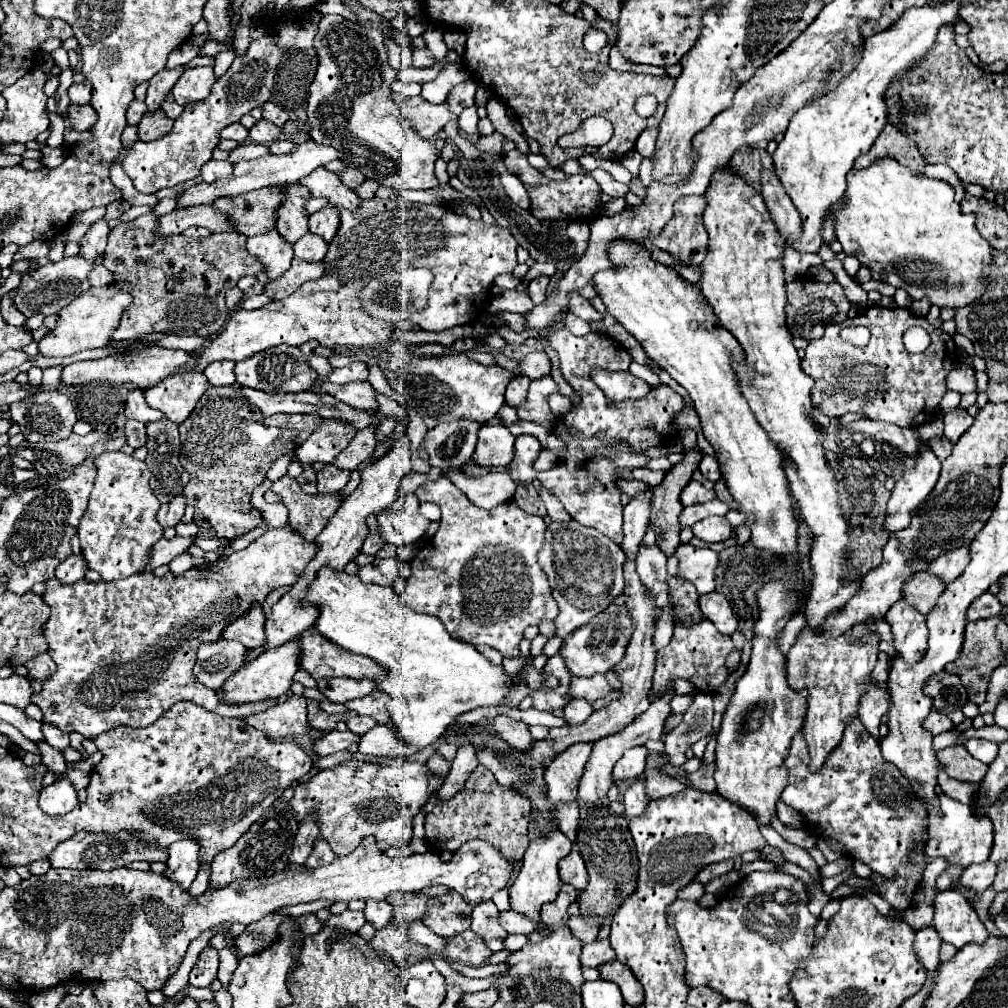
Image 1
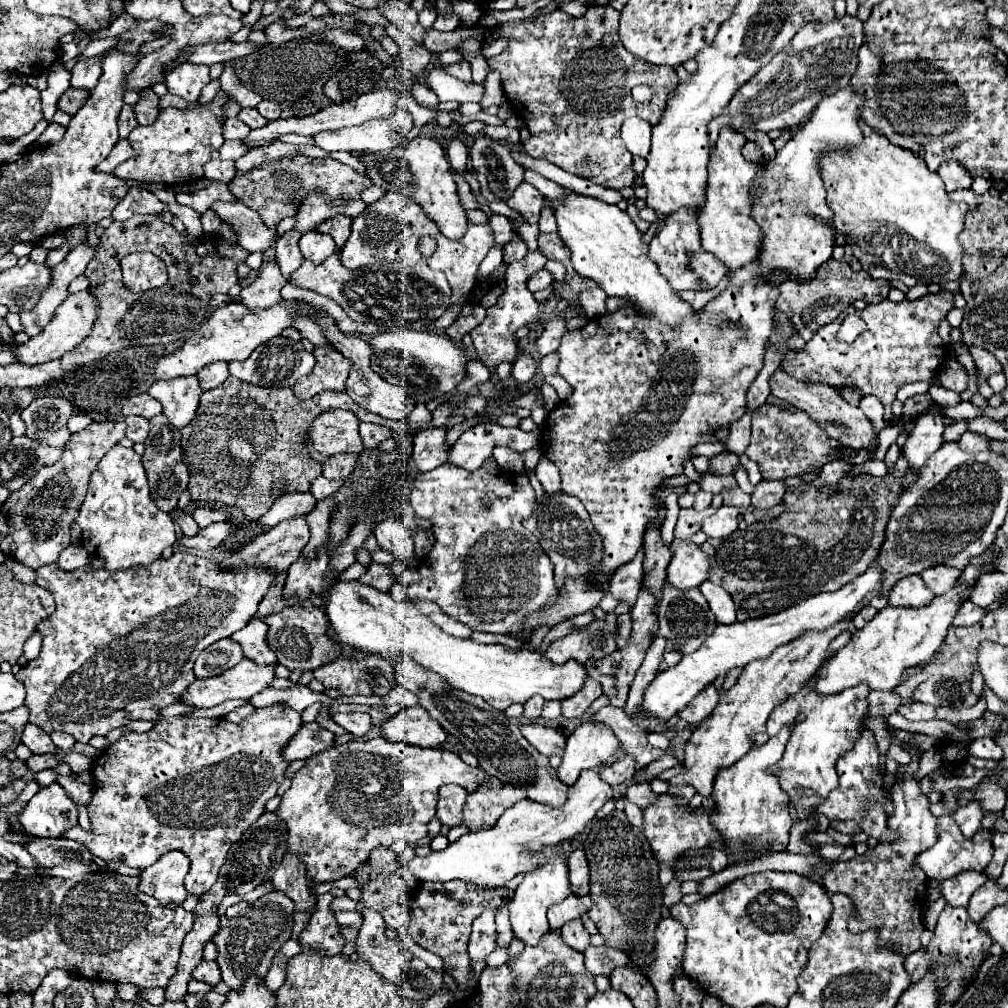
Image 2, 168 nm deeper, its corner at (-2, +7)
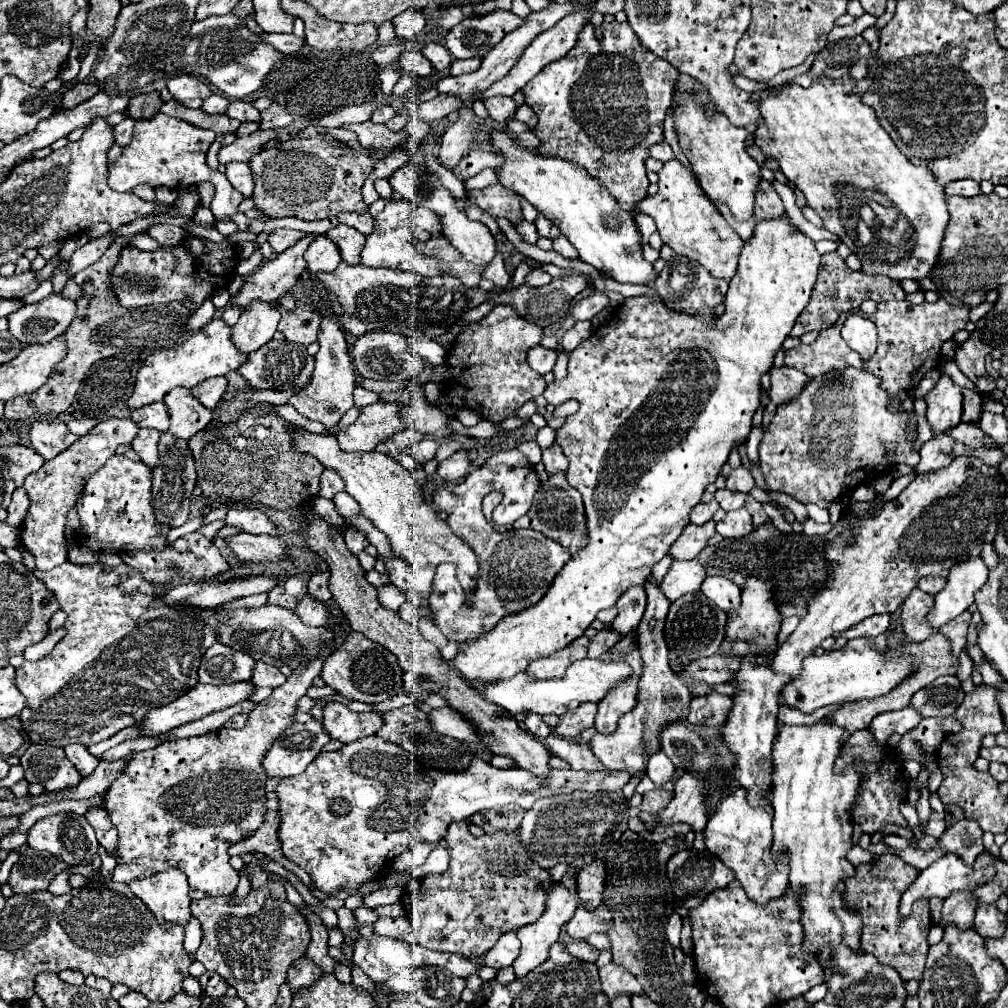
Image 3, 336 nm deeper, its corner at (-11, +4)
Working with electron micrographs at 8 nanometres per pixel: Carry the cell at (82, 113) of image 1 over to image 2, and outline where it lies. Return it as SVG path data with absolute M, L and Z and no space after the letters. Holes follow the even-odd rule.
M70 87L70 89L64 91L64 95L60 97L58 109L64 111L64 113L68 113L68 115L74 115L74 113L86 103L88 93L90 93L90 91L86 91L86 89L72 89L72 87Z

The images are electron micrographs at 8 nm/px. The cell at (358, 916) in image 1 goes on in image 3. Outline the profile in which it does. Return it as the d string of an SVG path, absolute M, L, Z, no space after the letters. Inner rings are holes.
M303 956L287 972L287 984L291 988L291 994L295 996L301 990L309 990L315 984L315 980L319 980L319 976L321 970L311 960L307 960L307 956Z

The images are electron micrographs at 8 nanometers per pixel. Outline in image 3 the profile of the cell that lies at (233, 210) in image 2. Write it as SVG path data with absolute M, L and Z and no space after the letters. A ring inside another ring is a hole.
M281 228L281 230L275 230L271 236L269 236L269 244L275 252L283 252L287 250L291 244L297 244L301 238L305 238L307 234L305 232L297 232L297 230L287 230L287 228Z

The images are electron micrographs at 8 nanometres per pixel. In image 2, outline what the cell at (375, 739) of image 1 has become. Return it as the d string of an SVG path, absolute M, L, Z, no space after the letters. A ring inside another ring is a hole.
M414 705L410 709L402 709L398 715L386 719L380 725L382 737L388 741L404 741L416 747L438 747L446 739L446 731L430 719L426 709Z

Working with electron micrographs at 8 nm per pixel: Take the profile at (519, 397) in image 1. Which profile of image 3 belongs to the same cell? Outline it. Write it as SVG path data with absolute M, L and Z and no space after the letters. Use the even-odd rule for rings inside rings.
M537 346L533 350L529 350L527 354L527 362L529 366L539 372L539 374L547 374L553 370L555 366L555 360L557 360L557 352L555 350L549 350L545 346Z

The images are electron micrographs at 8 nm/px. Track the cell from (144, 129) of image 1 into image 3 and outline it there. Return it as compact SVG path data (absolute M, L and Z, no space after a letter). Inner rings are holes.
M159 92L139 94L139 96L131 98L131 102L127 106L127 114L135 120L141 120L141 118L149 118L149 116L157 114L161 106L163 106L163 100L161 100Z

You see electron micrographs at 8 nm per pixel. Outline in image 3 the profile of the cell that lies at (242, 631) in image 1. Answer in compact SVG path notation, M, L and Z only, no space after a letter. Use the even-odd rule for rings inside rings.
M257 662L255 670L253 670L253 684L255 686L267 686L267 688L277 688L285 682L285 676L281 674L281 670L277 666L271 664L263 664Z

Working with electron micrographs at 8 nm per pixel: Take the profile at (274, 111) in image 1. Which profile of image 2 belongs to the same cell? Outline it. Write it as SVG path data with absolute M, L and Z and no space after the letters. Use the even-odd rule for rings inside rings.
M262 101L262 103L258 103L258 107L256 107L258 111L260 111L260 115L264 115L266 119L278 119L280 115L282 115L282 109L274 103L274 101Z

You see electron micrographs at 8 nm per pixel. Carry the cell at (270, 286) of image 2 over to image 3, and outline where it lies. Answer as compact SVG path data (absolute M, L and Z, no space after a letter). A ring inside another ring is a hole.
M253 302L239 318L239 322L231 328L231 342L235 342L235 348L243 354L251 354L263 344L267 344L279 324L279 312L273 308L273 304Z

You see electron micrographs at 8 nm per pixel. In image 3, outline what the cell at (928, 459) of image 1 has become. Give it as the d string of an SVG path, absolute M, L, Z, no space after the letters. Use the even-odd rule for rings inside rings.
M941 374L933 390L927 392L927 420L933 432L945 432L961 422L963 388L957 386L949 374Z

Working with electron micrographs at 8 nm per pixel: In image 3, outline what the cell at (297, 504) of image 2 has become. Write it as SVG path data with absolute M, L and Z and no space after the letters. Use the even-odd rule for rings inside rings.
M315 496L315 498L313 498L313 508L315 508L315 512L317 512L323 520L327 520L333 528L343 528L343 526L345 526L343 516L339 516L339 512L335 510L335 504L333 504L331 500L323 500L323 498Z

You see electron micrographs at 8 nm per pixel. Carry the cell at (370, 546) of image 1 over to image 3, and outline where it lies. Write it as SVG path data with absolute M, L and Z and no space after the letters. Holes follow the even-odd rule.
M319 572L319 574L311 576L311 580L307 584L307 594L317 602L329 602L331 592L327 588L327 580L329 580L329 572Z

